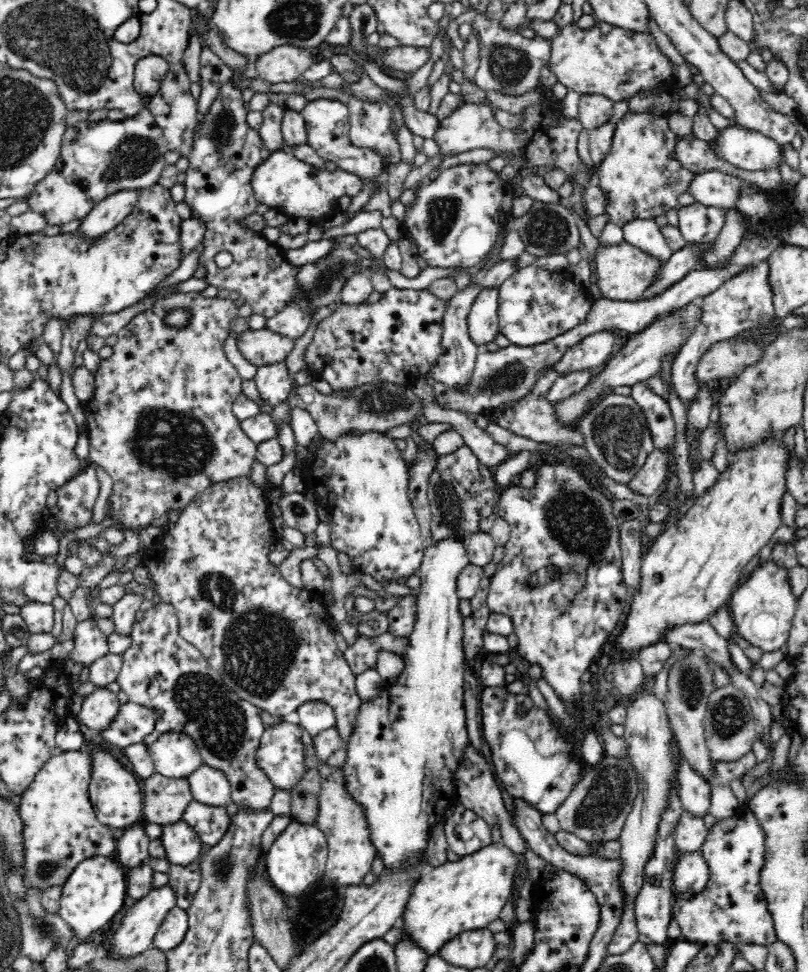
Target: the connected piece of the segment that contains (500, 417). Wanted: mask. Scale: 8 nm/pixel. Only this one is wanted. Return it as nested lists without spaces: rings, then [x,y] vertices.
[[[546,366],[538,372],[538,378],[534,382],[534,386],[530,388],[530,392],[524,398],[520,400],[508,400],[504,402],[500,407],[488,408],[485,413],[491,417],[492,423],[510,430],[518,436],[524,436],[524,438],[530,438],[536,442],[551,444],[578,444],[582,446],[582,434],[576,428],[568,429],[568,427],[560,427],[558,421],[556,421],[556,413],[554,413],[554,407],[552,403],[547,400],[547,392],[550,387],[555,383],[555,380],[560,377],[560,374],[556,372],[552,366]]]

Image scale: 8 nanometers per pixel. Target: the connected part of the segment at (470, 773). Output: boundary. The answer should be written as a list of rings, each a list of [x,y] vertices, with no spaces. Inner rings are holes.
[[[472,745],[468,746],[466,752],[464,752],[464,758],[462,758],[460,768],[455,774],[456,798],[467,810],[480,816],[491,828],[498,827],[502,839],[501,842],[512,850],[516,856],[524,856],[529,845],[513,823],[511,814],[509,814],[504,806],[502,790],[500,790],[500,786],[496,784],[493,771],[490,761],[485,760],[483,756],[477,754]]]

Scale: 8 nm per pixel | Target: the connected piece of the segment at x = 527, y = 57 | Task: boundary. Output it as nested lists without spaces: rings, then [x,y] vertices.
[[[470,4],[469,8],[464,6],[464,10],[460,14],[460,18],[456,18],[458,22],[468,23],[470,30],[476,39],[478,39],[480,64],[475,74],[475,84],[482,90],[498,90],[502,94],[506,95],[524,95],[530,88],[536,86],[538,82],[538,76],[540,76],[540,68],[549,62],[551,57],[551,39],[540,35],[530,36],[526,33],[517,33],[514,30],[510,30],[505,26],[502,26],[500,16],[491,16],[489,12],[479,11],[475,6]]]

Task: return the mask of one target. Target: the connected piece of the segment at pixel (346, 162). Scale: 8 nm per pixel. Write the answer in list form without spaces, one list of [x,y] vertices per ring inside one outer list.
[[[317,98],[308,101],[301,110],[306,123],[307,143],[325,160],[330,160],[338,165],[339,169],[350,172],[356,176],[374,178],[385,170],[382,156],[370,149],[360,149],[354,146],[349,139],[349,110],[348,107],[337,99]]]

